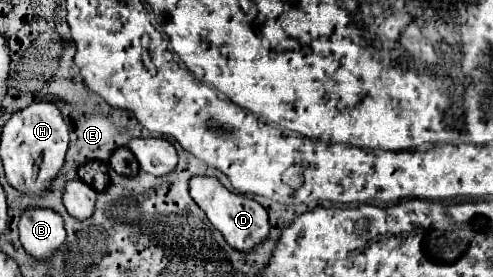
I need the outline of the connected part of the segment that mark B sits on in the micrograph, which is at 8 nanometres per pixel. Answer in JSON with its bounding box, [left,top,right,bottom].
[18,207,66,261]

